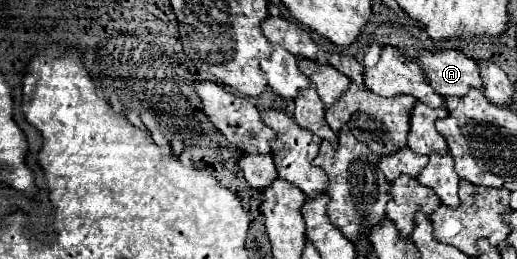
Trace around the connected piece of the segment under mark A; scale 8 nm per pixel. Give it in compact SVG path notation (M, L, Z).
M459 50L419 52L421 68L427 72L431 86L447 98L463 98L471 88L483 90L483 80L475 60Z

